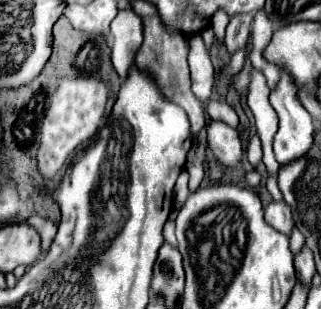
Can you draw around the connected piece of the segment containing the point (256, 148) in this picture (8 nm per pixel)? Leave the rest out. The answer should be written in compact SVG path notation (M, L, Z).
M254 135L250 139L246 153L248 153L248 161L250 161L252 167L258 167L258 163L262 163L262 147L260 147L260 137L258 135Z

